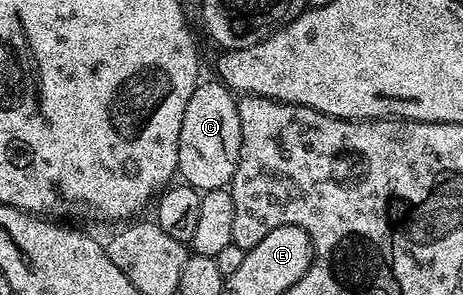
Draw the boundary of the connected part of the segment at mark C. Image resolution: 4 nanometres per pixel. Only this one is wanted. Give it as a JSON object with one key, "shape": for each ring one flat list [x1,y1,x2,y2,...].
{"shape":[[220,81,198,82,191,101,187,101,187,113,183,113,183,129,179,129,177,171,180,178,202,193,228,188,237,168,240,148,241,122,234,92]]}

